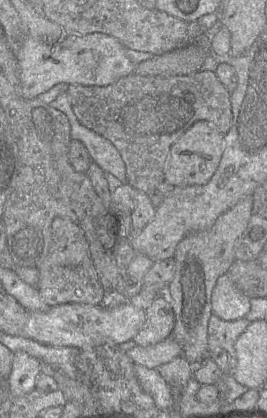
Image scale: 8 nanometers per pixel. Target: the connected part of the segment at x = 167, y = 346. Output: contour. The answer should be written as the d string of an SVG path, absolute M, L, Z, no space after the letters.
M168 337L155 345L136 345L126 353L135 365L157 369L159 366L182 356L182 346L173 338Z

